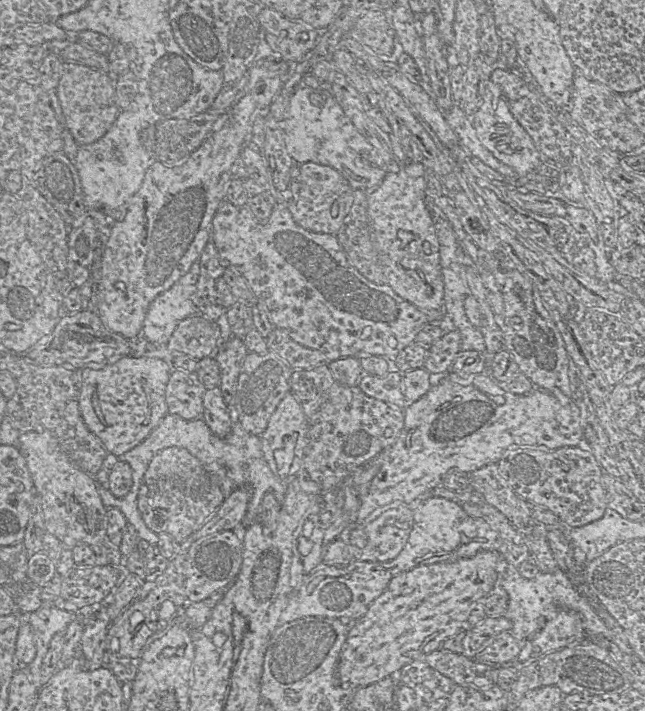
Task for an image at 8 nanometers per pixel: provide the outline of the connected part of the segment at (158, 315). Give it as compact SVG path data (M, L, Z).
M198 259L171 288L153 300L141 333L147 340L166 344L182 320L198 313L193 296L197 292L199 274L200 260Z

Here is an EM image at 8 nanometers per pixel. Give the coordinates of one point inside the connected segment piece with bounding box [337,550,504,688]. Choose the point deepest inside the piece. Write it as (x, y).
(420, 608)

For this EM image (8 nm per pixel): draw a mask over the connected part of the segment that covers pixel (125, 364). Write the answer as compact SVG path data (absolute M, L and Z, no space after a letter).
M124 356L101 369L81 369L81 413L109 454L120 458L144 441L168 414L166 386L171 372L161 359L133 356Z

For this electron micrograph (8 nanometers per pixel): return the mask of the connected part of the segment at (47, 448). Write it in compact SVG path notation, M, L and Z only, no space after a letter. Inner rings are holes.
M22 432L18 449L41 497L46 531L56 536L64 547L89 545L100 559L101 545L107 537L107 508L102 503L94 476L82 470L49 432Z

